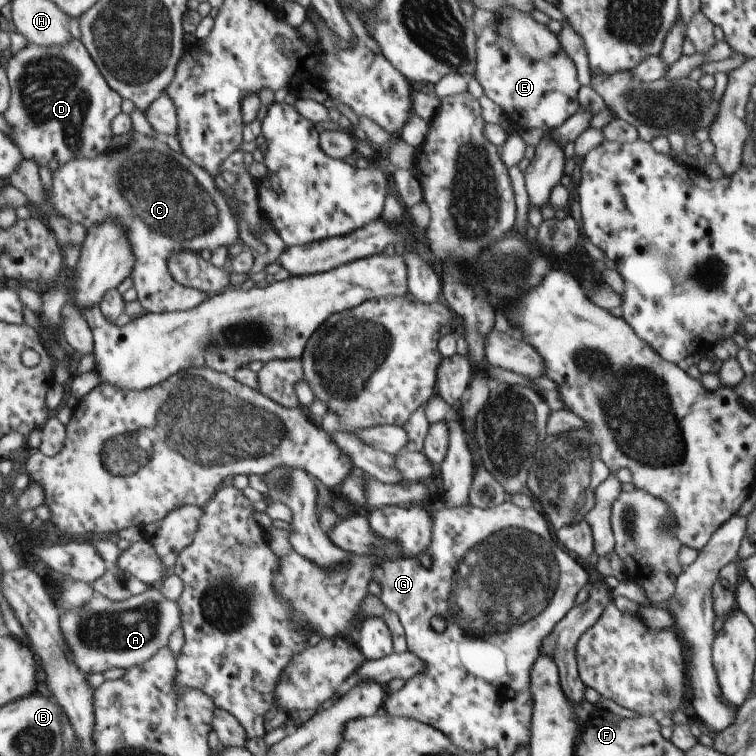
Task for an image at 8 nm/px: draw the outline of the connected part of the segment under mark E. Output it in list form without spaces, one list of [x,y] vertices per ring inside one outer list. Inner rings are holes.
[[[502,7],[494,14],[497,22],[482,27],[478,35],[477,70],[473,76],[480,82],[487,96],[505,110],[506,119],[520,132],[538,128],[546,133],[564,125],[578,111],[578,80],[572,60],[560,48],[558,38],[546,26],[538,24],[530,13]]]

